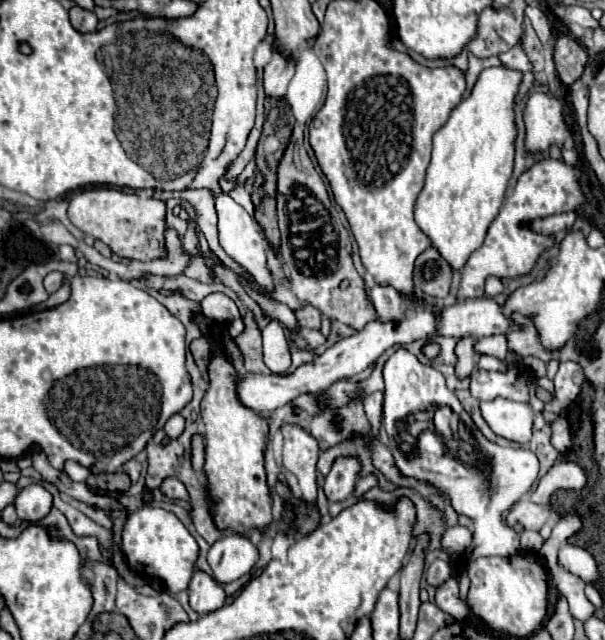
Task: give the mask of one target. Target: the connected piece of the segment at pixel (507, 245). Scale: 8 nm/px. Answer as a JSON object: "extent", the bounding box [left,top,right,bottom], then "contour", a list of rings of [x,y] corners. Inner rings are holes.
{"extent":[456,158,584,300],"contour":[[[552,158],[534,164],[528,172],[524,172],[518,178],[516,188],[508,194],[500,214],[490,224],[484,244],[476,252],[472,252],[468,264],[462,270],[460,290],[458,290],[456,298],[458,300],[482,298],[484,296],[484,280],[488,276],[516,278],[516,276],[528,274],[534,268],[536,258],[542,254],[542,250],[552,246],[552,238],[536,234],[528,228],[522,228],[520,222],[550,216],[550,214],[560,214],[566,210],[576,210],[582,202],[584,202],[584,194],[580,190],[574,168],[570,168],[566,162],[552,160]]]}

